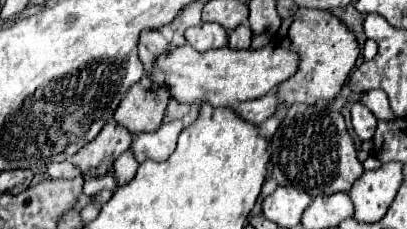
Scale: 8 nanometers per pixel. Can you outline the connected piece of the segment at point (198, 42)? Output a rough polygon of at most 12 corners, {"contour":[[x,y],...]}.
{"contour":[[199,24],[185,30],[195,50],[227,46],[219,24]]}

